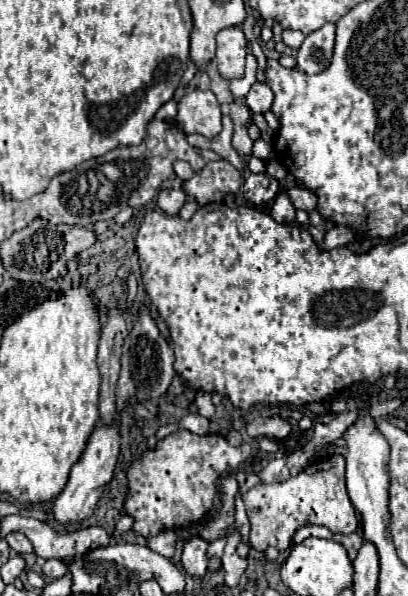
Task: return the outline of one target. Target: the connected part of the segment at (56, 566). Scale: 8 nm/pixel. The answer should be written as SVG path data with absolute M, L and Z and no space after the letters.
M47 560L43 566L43 574L51 578L63 578L67 574L67 568L61 560Z

